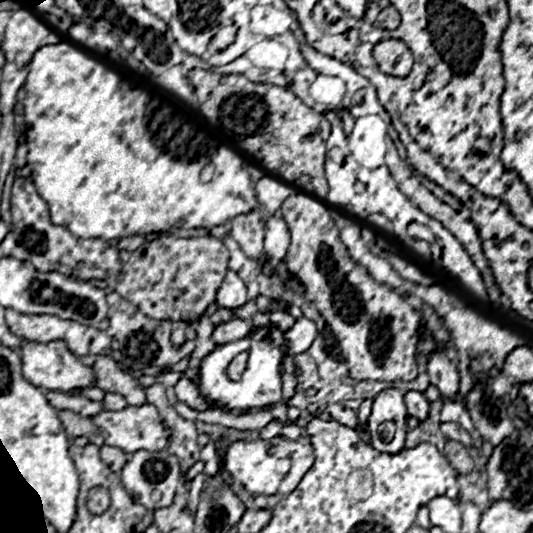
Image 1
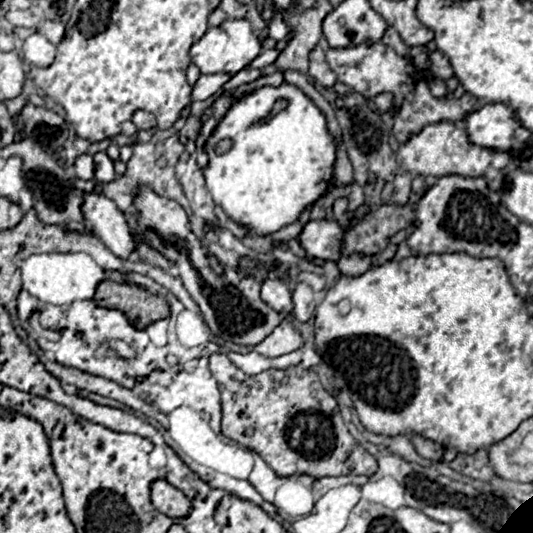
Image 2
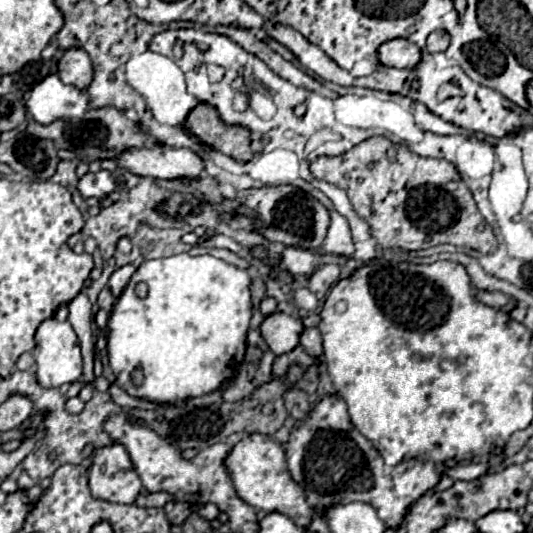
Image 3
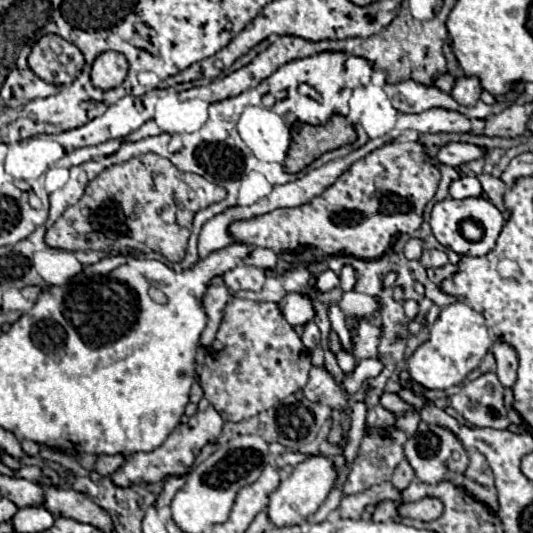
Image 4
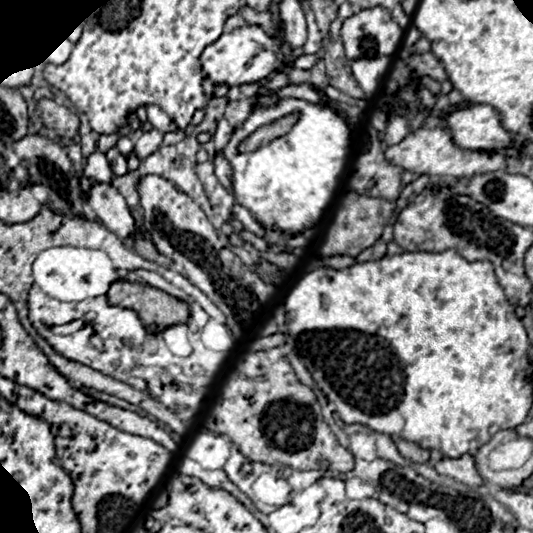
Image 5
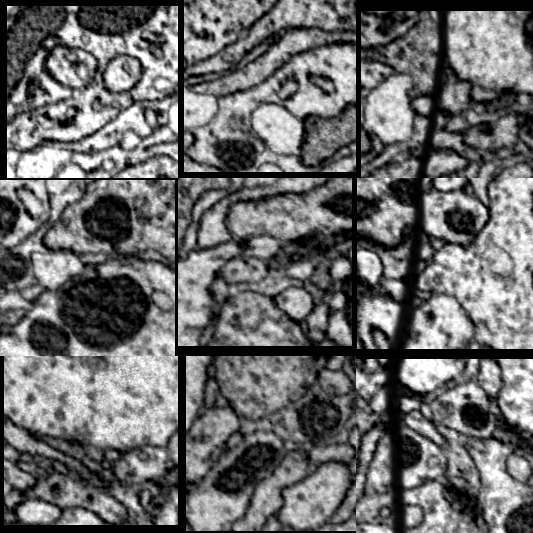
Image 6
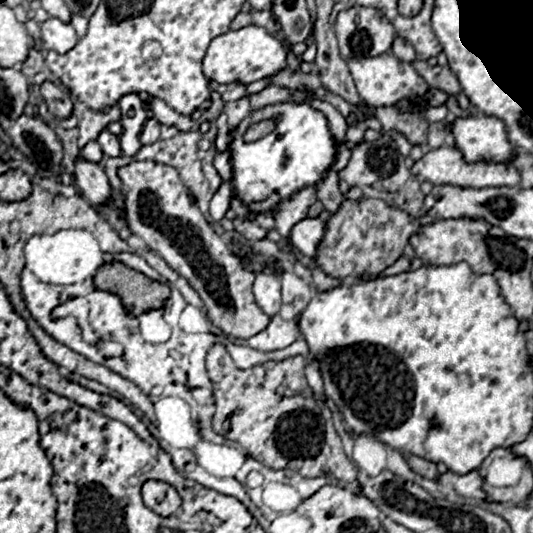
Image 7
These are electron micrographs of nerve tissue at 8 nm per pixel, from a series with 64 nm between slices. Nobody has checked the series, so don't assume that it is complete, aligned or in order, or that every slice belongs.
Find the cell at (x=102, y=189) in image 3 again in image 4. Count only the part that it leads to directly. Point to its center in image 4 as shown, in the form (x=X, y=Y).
(x=466, y=187)

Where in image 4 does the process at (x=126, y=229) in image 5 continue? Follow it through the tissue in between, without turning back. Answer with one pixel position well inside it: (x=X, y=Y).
(x=455, y=155)

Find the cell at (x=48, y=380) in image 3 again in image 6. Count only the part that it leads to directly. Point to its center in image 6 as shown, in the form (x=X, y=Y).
(x=441, y=330)

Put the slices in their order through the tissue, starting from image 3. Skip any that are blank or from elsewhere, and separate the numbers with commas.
3, 2, 5, 7, 1, 6, 4

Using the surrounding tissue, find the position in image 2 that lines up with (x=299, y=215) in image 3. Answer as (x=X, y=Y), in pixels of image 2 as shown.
(x=242, y=323)

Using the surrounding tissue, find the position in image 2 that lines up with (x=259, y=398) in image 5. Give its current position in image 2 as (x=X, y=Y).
(x=287, y=408)

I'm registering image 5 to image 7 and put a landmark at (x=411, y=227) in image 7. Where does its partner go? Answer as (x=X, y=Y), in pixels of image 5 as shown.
(x=391, y=212)

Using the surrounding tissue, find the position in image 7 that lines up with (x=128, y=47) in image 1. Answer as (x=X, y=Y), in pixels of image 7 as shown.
(x=421, y=488)

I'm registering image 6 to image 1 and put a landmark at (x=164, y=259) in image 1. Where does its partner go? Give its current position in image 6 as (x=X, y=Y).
(x=242, y=364)

